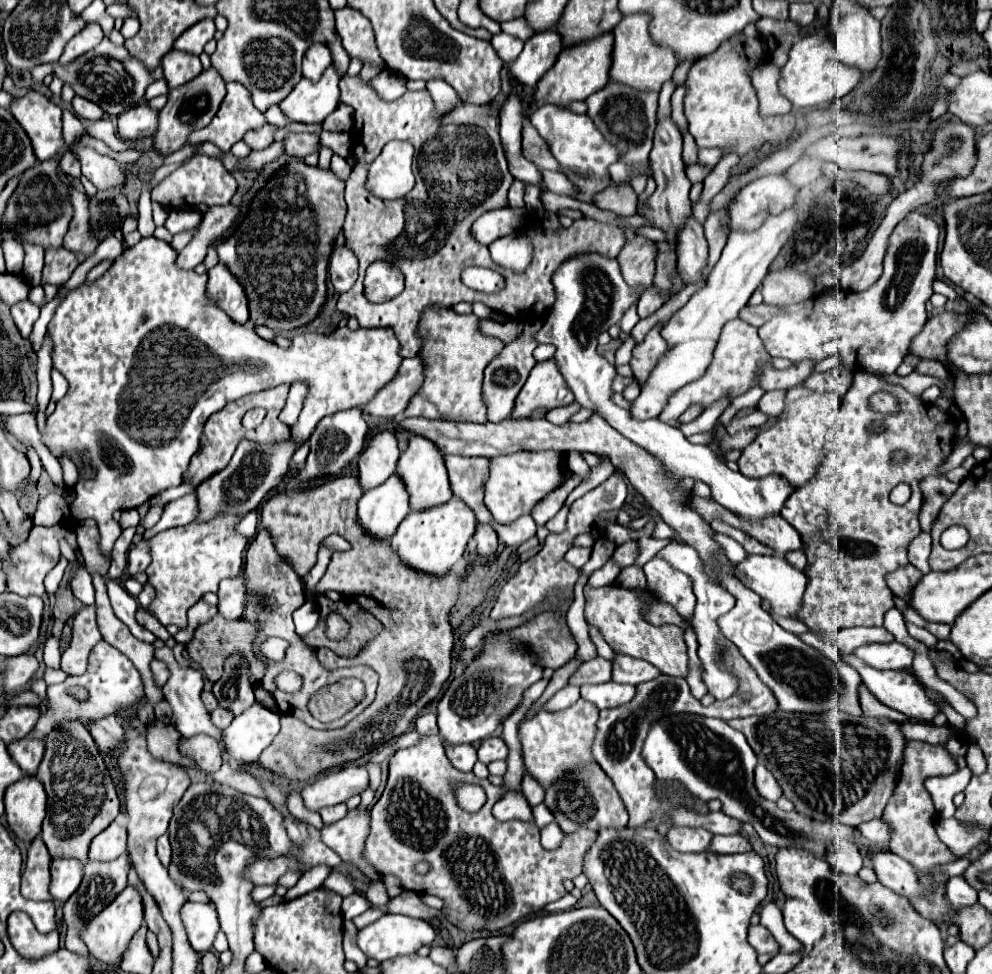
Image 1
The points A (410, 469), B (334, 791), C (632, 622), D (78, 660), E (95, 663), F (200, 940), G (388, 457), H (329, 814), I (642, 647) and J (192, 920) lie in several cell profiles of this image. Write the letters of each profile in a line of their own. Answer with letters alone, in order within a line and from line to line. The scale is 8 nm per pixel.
A
B
C I
D
E
F J
G
H

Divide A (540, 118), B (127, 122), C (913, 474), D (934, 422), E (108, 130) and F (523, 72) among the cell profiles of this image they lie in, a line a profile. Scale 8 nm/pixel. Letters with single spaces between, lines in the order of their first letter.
A
B
C D
E
F

